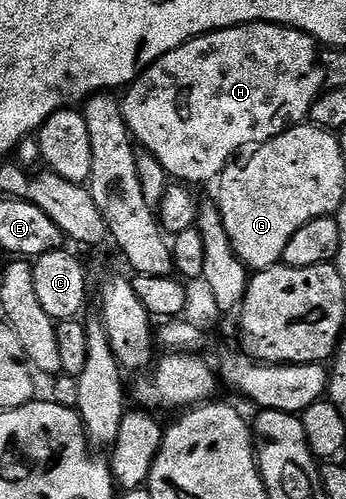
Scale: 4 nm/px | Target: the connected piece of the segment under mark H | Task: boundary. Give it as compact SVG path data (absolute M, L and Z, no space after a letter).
M257 21L247 25L237 25L231 29L218 29L215 33L206 33L203 37L193 37L190 41L185 41L180 47L168 51L159 61L153 61L146 68L146 71L139 75L125 90L126 97L121 98L122 114L130 129L130 136L147 154L154 156L159 161L164 171L175 182L189 183L191 186L198 187L201 181L213 182L217 179L235 155L249 150L251 147L262 145L266 141L271 141L273 137L280 135L285 129L290 129L293 125L301 125L309 118L310 109L314 105L315 99L324 89L321 76L316 75L319 65L320 46L318 42L307 33L301 33L298 29L293 29L287 25L273 25L267 21Z

